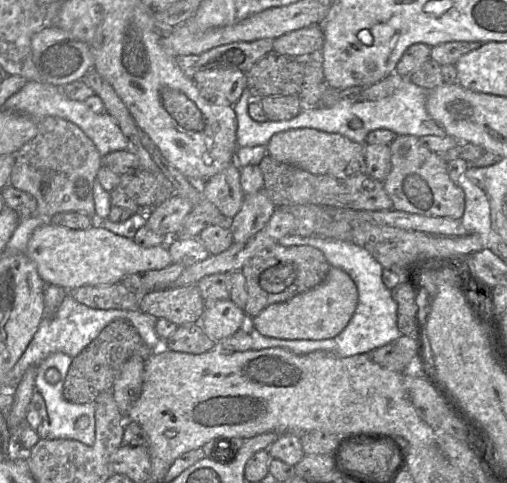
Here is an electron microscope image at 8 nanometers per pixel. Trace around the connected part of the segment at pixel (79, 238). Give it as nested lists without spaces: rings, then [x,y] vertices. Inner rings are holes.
[[[97,222],[85,230],[75,230],[52,223],[32,233],[25,254],[35,263],[41,279],[67,291],[82,286],[110,286],[126,276],[161,270],[172,264],[167,245],[141,247],[133,239],[117,235]]]

